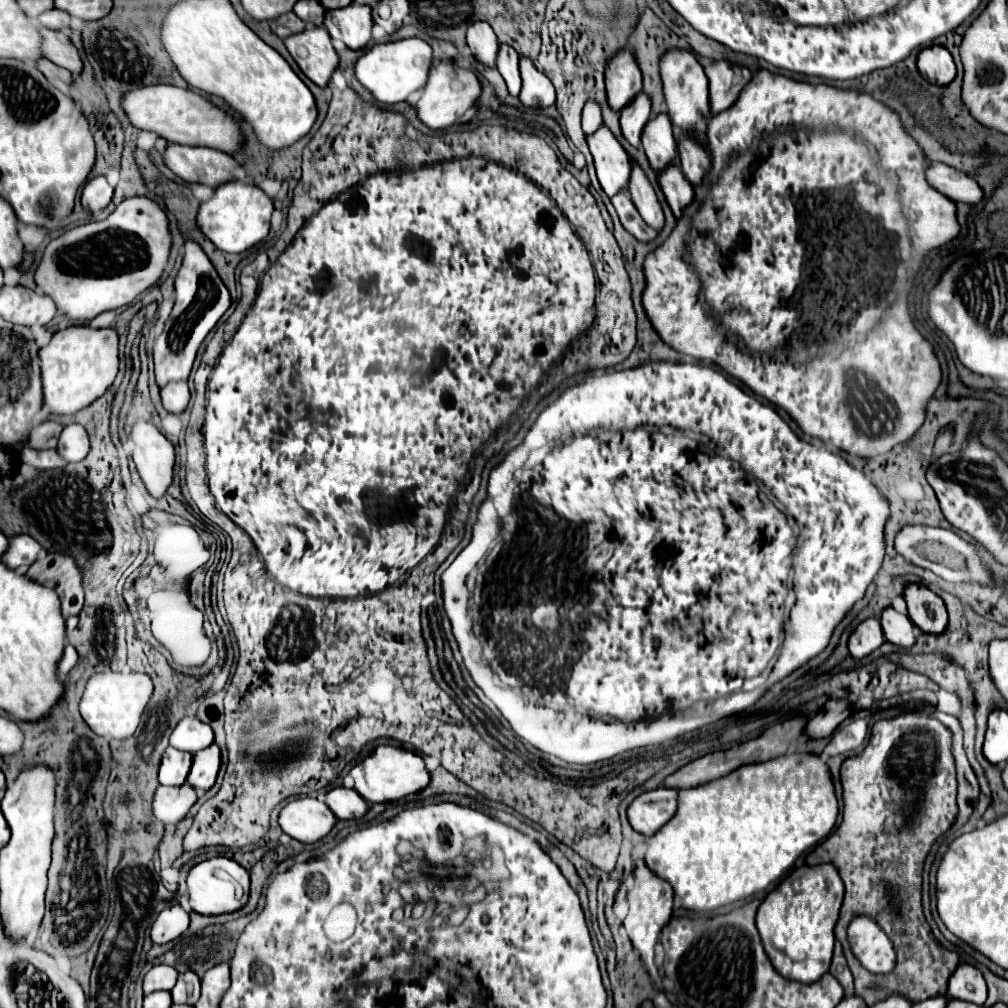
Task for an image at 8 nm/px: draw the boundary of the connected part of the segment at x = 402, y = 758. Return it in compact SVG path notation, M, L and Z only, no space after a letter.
M388 745L378 747L370 757L366 757L362 763L352 767L350 777L356 783L354 789L370 803L388 803L388 801L404 799L406 795L414 795L422 791L430 783L430 771L426 769L424 759L418 753Z

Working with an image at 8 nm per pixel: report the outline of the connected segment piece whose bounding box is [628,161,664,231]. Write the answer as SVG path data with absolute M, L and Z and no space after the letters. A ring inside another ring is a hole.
M632 161L632 173L630 173L630 181L628 181L628 191L632 195L632 201L636 205L636 209L640 211L642 219L652 225L656 231L662 229L664 225L664 213L662 213L662 207L656 199L656 193L654 193L654 187L650 185L644 169Z

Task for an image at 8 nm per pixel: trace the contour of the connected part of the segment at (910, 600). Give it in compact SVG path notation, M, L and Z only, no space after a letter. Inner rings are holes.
M910 583L904 589L904 601L908 605L908 617L924 633L938 635L946 629L946 607L944 601L932 593L926 585Z

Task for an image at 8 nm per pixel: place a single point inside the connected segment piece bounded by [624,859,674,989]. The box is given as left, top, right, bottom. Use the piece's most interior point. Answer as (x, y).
(650, 900)

